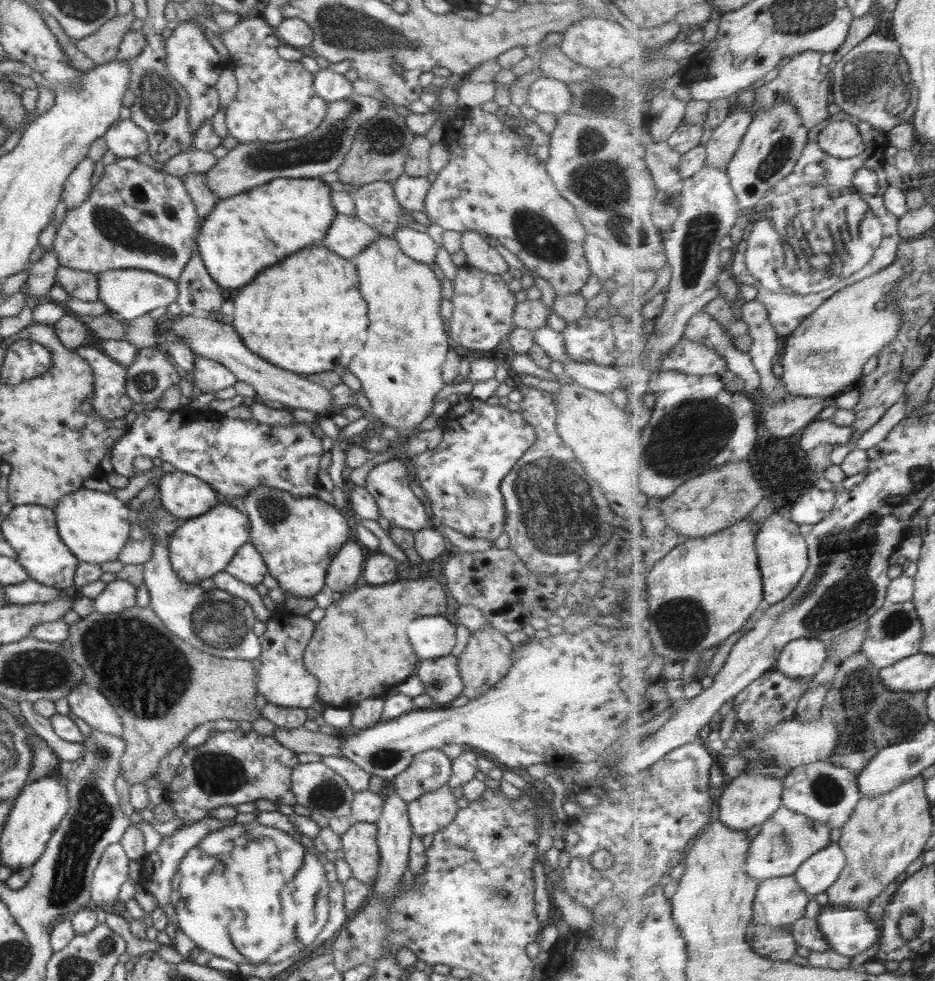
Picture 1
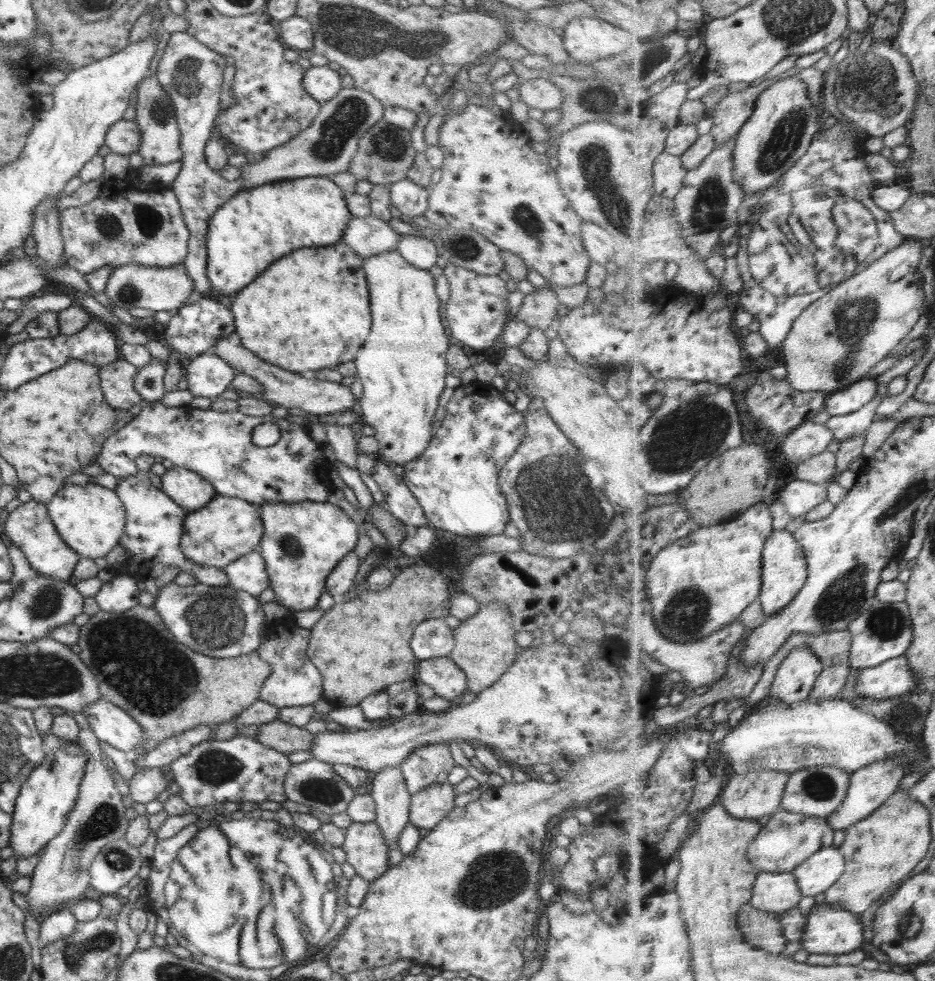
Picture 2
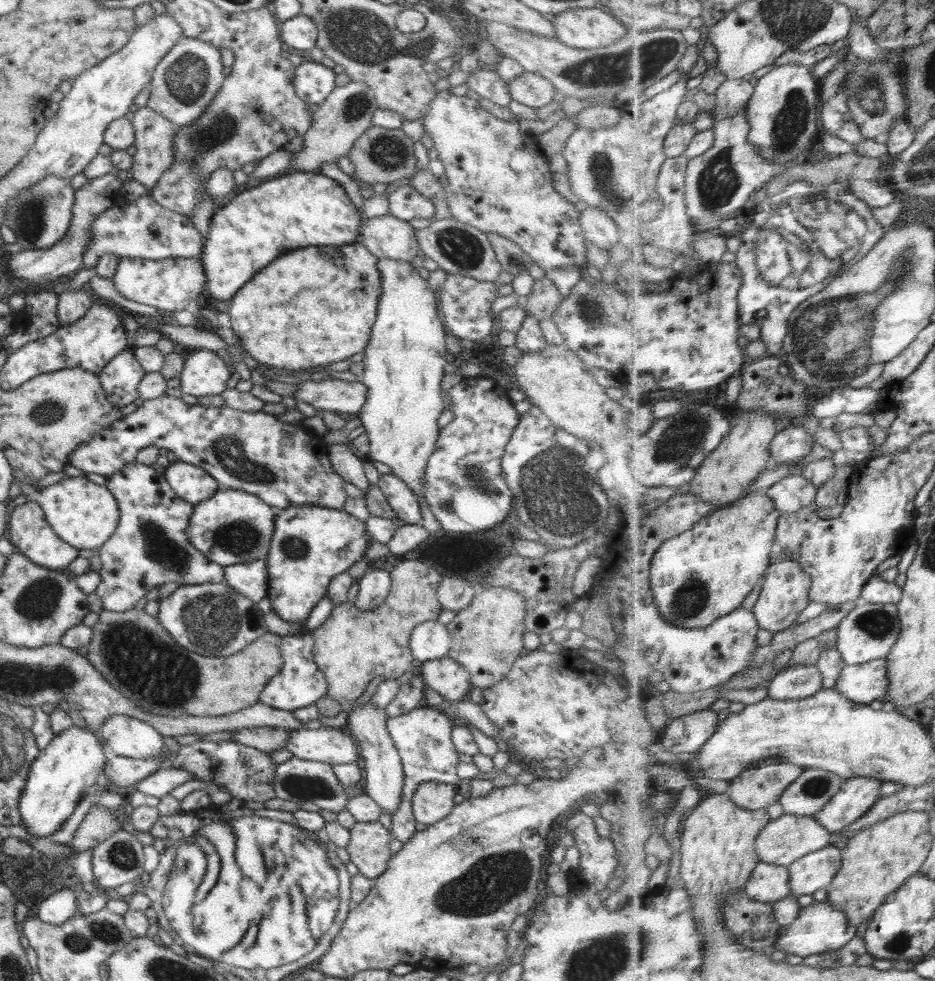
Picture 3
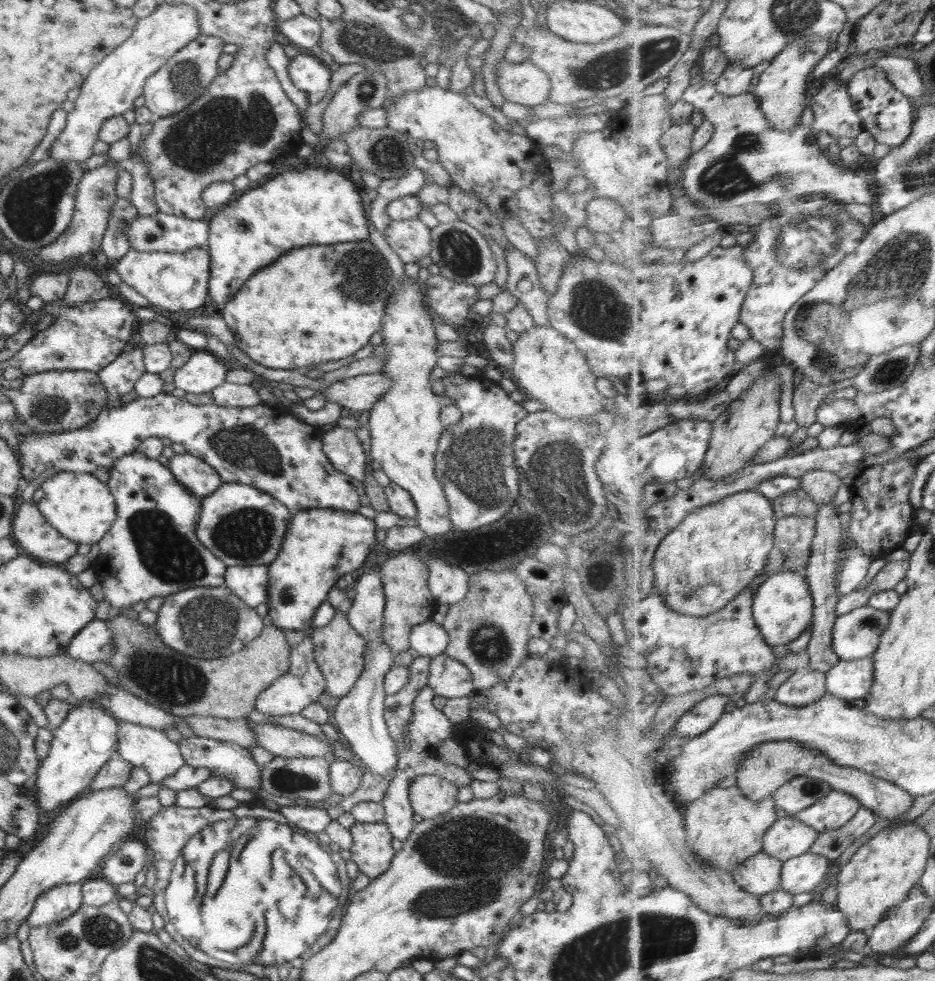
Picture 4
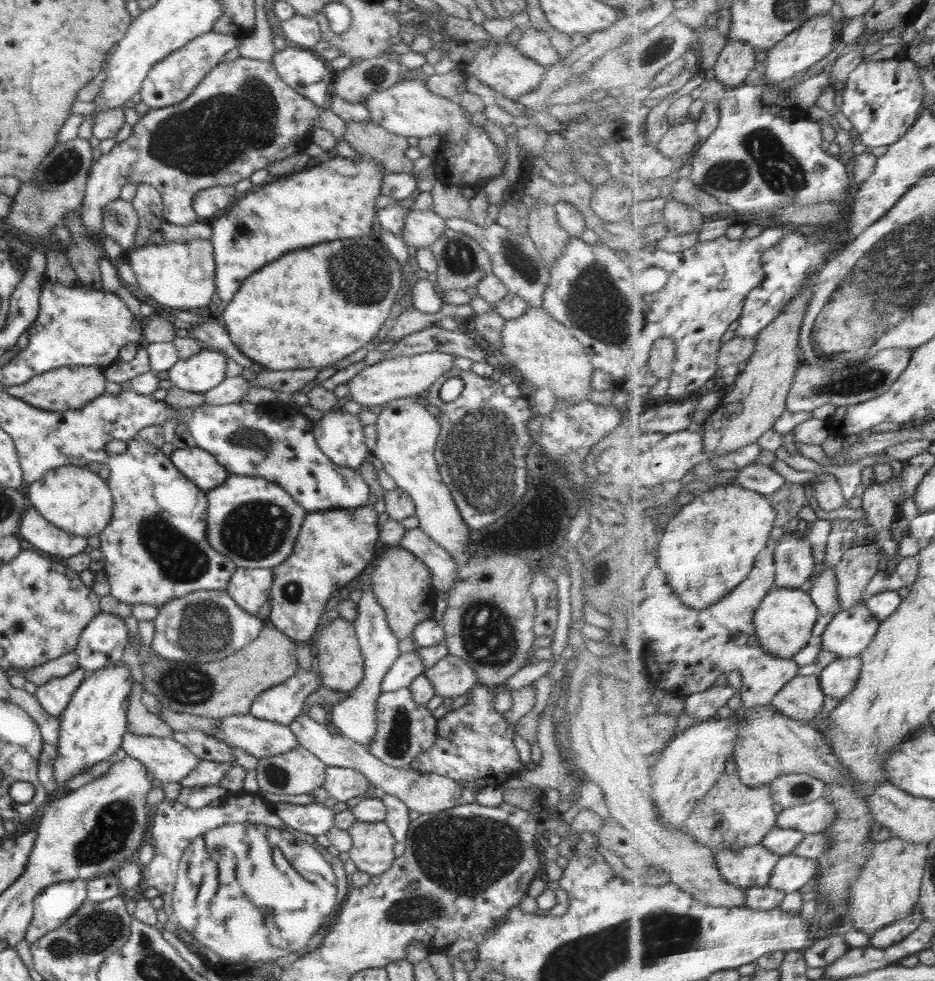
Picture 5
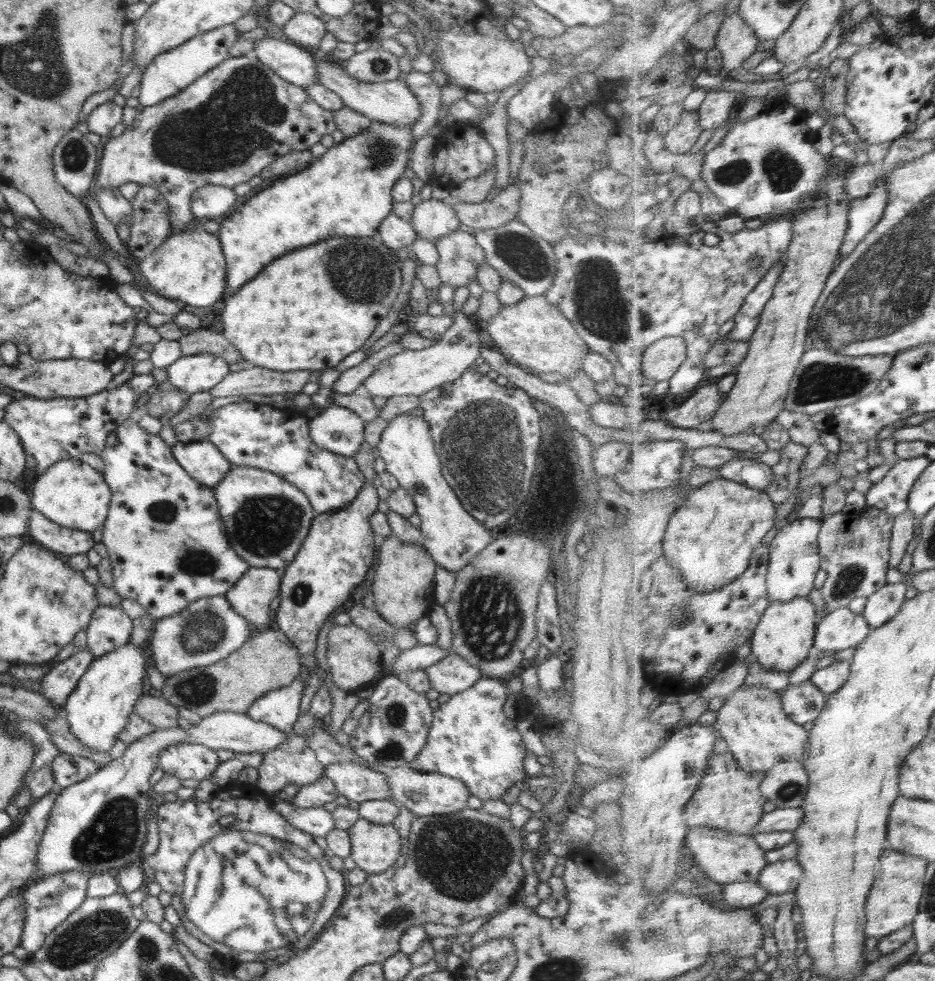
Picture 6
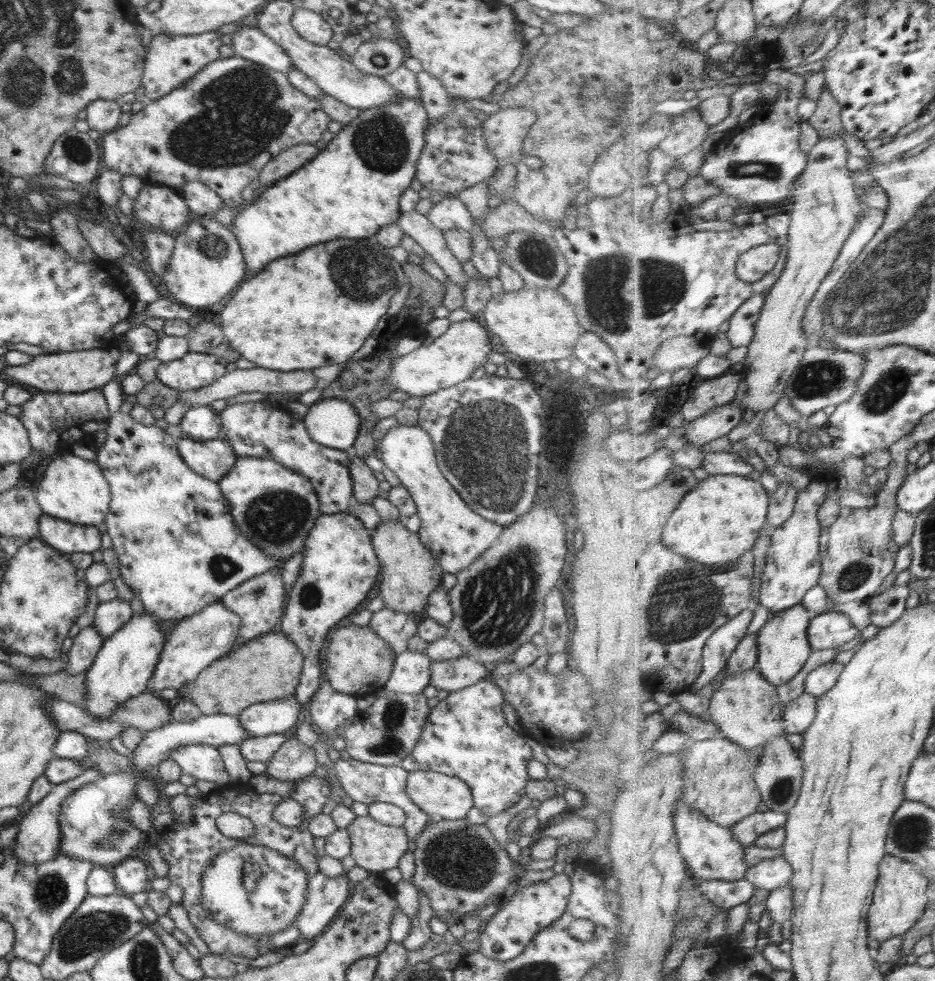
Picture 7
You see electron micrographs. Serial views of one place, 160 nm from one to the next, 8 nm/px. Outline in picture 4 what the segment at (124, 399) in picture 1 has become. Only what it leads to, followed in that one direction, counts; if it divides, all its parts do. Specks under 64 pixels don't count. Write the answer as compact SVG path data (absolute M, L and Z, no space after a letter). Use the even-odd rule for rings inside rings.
M130 346L97 373L110 400L132 392L135 382L145 373L142 346Z

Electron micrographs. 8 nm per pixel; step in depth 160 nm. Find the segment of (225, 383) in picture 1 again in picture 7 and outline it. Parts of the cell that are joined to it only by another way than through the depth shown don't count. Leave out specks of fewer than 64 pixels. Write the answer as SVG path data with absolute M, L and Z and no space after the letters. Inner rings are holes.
M188 351L182 358L162 362L156 370L156 380L179 391L196 390L235 368L233 362L221 356Z

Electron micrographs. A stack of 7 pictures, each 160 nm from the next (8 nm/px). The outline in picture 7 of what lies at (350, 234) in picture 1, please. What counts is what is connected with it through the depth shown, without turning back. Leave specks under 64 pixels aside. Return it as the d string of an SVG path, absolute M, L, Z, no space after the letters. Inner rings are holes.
M444 198L436 202L427 217L441 231L444 229L464 229L470 232L477 226L470 211L457 198Z

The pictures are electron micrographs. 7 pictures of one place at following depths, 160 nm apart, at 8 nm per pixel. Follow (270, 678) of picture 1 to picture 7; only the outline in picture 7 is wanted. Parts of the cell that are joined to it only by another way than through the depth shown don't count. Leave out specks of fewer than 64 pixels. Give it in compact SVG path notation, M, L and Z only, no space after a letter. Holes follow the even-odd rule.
M293 694L280 700L264 701L247 706L237 717L252 737L285 734L294 728L301 703Z

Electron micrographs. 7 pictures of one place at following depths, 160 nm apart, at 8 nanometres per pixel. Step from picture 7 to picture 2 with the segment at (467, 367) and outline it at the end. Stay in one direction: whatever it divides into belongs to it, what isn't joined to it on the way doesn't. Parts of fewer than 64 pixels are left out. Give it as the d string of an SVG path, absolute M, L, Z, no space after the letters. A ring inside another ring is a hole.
M223 336L216 341L213 354L220 356L234 370L242 374L248 374L255 378L262 386L264 391L262 397L271 405L279 405L285 409L299 408L310 414L324 416L326 414L338 415L344 411L357 409L358 402L352 395L349 387L341 383L333 383L327 380L318 380L312 374L301 374L290 372L280 368L275 364L270 364L265 360L258 358L253 352L244 348L241 344L231 344L228 341L229 336Z

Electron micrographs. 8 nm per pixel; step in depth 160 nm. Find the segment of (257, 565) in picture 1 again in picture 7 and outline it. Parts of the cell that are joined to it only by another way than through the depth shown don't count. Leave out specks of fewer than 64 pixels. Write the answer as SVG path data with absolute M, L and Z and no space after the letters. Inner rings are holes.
M271 568L264 574L245 580L236 588L228 591L220 603L234 612L241 619L238 644L244 644L261 635L277 630L284 615L284 583L282 583L281 568Z

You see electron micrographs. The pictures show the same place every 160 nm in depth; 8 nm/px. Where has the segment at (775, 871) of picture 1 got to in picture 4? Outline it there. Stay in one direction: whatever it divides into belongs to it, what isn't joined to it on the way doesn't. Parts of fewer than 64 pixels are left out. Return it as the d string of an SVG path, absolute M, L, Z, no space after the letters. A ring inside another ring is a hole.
M788 814L768 831L764 851L786 862L810 851L822 834L819 829Z

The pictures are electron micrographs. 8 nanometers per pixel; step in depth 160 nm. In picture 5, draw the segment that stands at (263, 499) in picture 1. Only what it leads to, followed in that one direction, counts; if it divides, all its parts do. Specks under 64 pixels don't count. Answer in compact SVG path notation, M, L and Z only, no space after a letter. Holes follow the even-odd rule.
M372 501L358 508L307 512L301 524L300 534L296 537L292 554L282 564L271 568L273 581L268 600L272 606L270 625L288 636L294 643L312 643L320 630L325 606L332 599L334 592L354 580L374 558L376 550L374 546L379 540L377 531L379 517Z

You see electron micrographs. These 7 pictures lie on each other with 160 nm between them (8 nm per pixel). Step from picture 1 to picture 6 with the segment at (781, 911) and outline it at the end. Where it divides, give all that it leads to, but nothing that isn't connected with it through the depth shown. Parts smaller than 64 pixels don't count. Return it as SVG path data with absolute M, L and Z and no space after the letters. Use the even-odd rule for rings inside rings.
M692 827L686 840L686 852L695 856L699 867L716 882L739 883L758 881L762 871L770 864L768 850L762 848L752 835L741 835L714 827Z

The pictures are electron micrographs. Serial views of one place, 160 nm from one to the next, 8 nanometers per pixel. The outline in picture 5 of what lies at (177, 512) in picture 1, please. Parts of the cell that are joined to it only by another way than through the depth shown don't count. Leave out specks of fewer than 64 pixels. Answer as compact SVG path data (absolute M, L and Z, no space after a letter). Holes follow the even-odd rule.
M200 447L174 449L169 457L184 478L203 491L220 486L229 476L228 471Z

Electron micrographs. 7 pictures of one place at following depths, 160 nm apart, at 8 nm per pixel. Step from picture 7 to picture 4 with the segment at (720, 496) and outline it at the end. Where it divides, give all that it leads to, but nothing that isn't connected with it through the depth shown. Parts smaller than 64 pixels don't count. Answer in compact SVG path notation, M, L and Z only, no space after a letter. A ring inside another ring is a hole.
M744 491L741 493L733 494L732 496L723 498L720 502L710 504L704 508L696 510L695 513L690 513L679 527L676 527L659 546L658 552L655 556L655 573L656 573L656 586L661 590L661 593L666 597L666 601L672 610L680 612L692 617L706 618L715 615L716 612L723 611L727 608L728 604L732 604L738 599L738 596L760 576L760 574L767 568L771 561L771 552L777 546L776 529L778 524L778 517L776 516L776 507L771 498L768 498L760 491Z

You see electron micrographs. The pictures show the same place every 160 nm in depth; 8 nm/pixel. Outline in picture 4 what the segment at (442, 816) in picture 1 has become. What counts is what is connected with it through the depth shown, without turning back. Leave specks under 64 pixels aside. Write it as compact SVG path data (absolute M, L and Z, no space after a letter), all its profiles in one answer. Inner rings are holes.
M416 775L408 787L411 808L423 819L448 812L458 802L458 789L449 780L436 775Z

